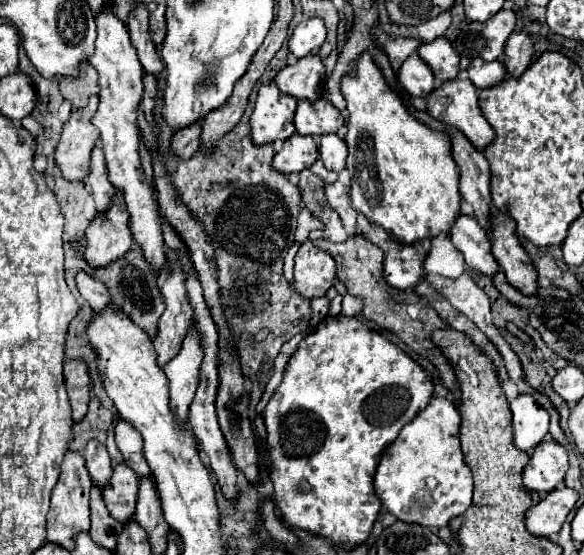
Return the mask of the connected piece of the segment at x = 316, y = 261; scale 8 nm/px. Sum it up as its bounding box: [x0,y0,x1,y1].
[293,240,335,296]

